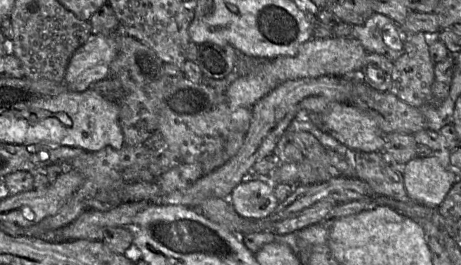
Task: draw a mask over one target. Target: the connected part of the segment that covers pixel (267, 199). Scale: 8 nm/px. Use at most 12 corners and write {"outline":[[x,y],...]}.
{"outline":[[252,176],[229,201],[247,219],[265,218],[279,204],[272,183]]}

